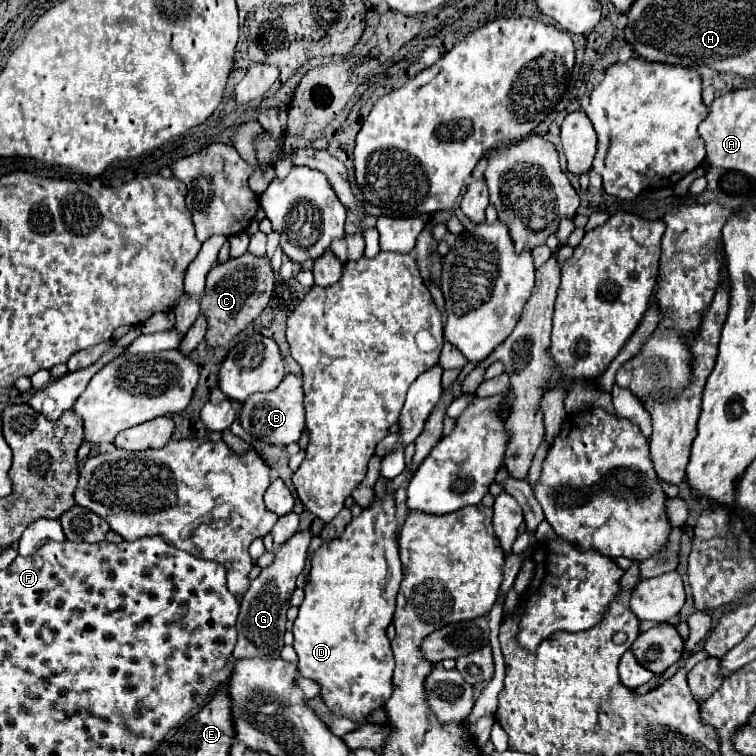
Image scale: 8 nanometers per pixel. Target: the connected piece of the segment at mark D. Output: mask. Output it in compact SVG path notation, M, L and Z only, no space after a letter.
M394 496L384 500L374 500L358 518L354 518L342 536L328 544L322 544L312 556L312 570L308 584L304 588L306 598L300 606L300 614L294 622L294 650L300 658L298 670L304 678L320 684L320 696L328 710L336 716L346 716L356 724L368 720L368 716L384 708L386 700L392 696L392 670L394 656L390 650L390 640L386 638L386 628L392 622L396 608L396 594L402 580L402 564L398 556L398 524L394 518L396 506Z

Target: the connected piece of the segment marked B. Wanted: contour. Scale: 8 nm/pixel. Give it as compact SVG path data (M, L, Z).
M288 374L278 390L272 390L270 394L254 394L254 398L248 398L242 404L240 412L242 428L256 440L274 444L274 446L288 446L292 442L298 442L302 430L304 430L304 392L302 392L302 380L294 374Z

